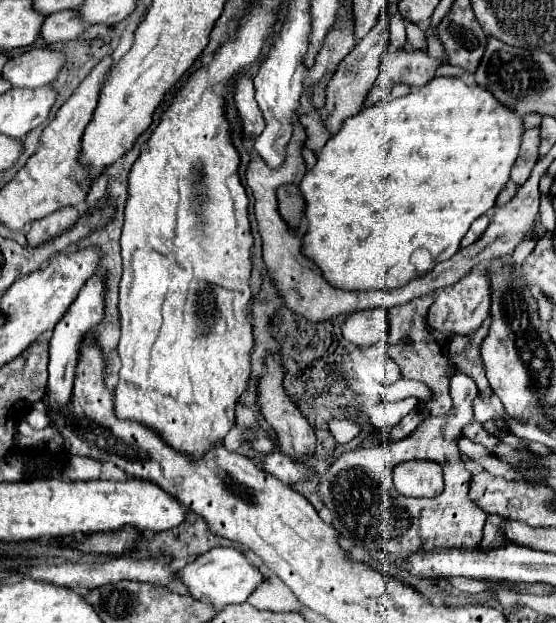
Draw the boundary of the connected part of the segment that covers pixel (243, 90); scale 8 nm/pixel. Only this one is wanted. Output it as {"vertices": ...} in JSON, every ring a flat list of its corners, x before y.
{"vertices":[[244,75,236,81,234,101,236,101,236,107,240,111,240,119,244,123,244,137,254,139,256,135,262,133,264,119,260,115,262,111,260,111,256,99,254,99,254,85,252,85,252,79,248,75]]}

